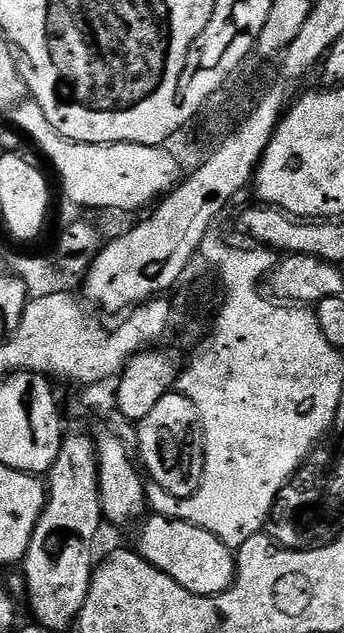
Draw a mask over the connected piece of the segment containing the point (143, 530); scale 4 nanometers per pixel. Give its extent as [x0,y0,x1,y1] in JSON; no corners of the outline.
[137,512,236,598]

